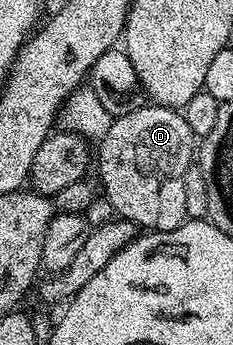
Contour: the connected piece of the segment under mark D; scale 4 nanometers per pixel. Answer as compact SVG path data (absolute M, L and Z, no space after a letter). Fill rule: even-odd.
M152 103L146 107L135 106L131 111L112 119L108 132L97 144L97 180L102 195L116 217L133 222L143 230L172 232L188 219L185 210L185 174L193 167L197 156L197 137L189 128L182 111L160 108L158 104Z

